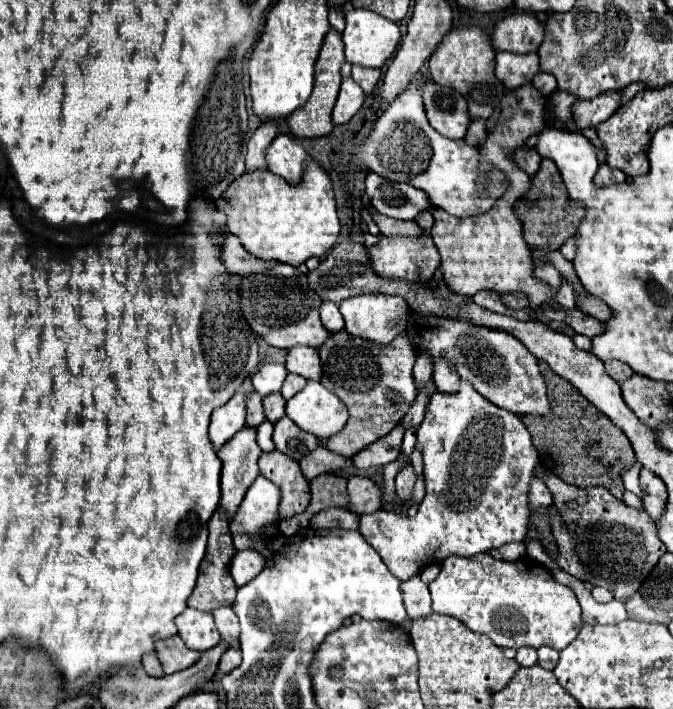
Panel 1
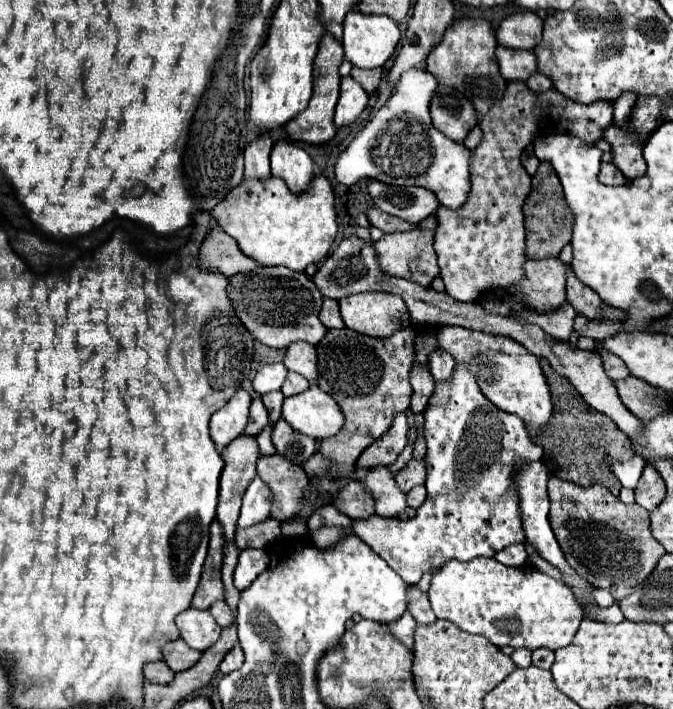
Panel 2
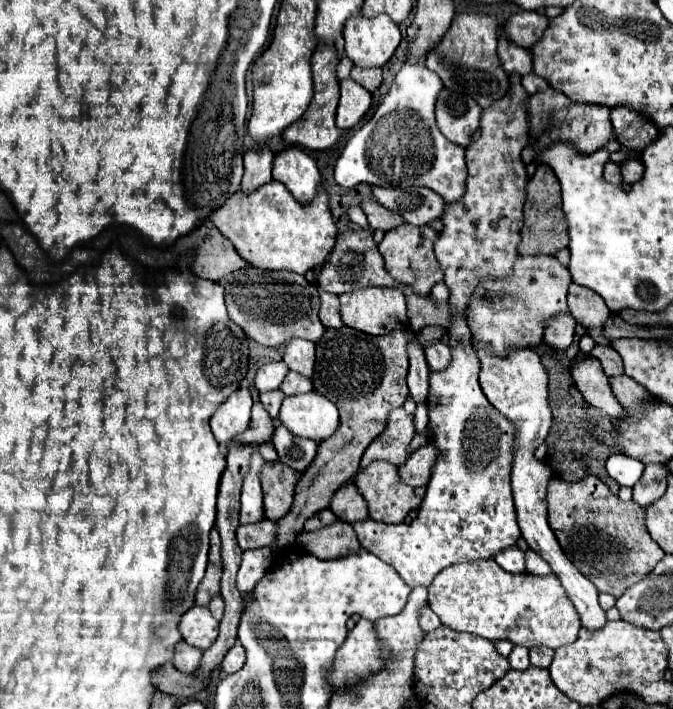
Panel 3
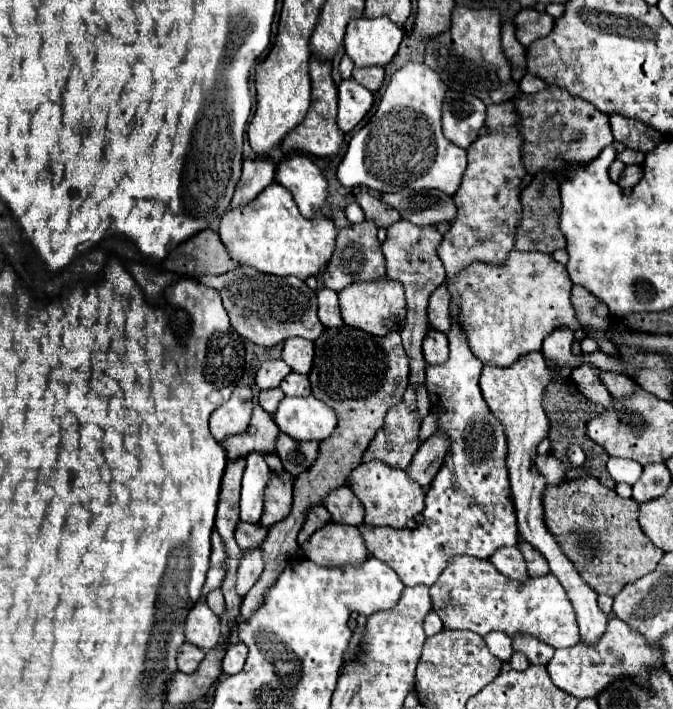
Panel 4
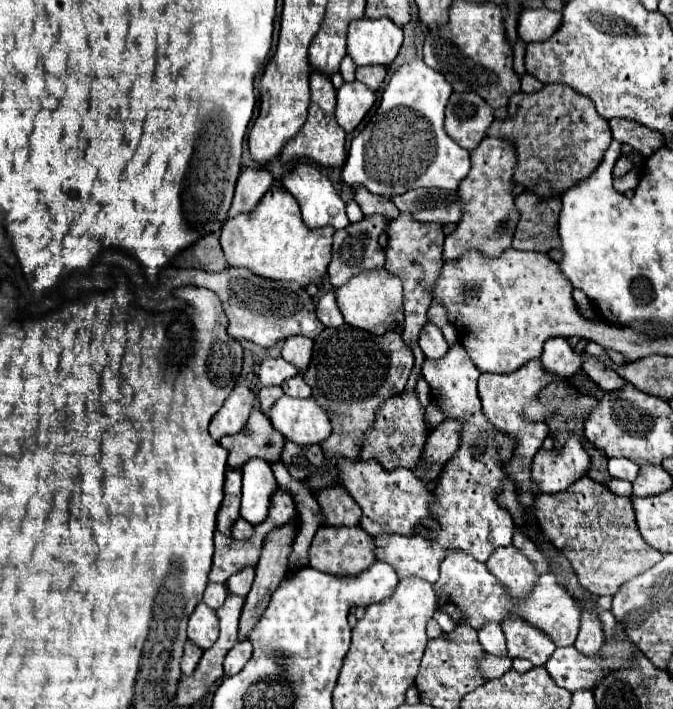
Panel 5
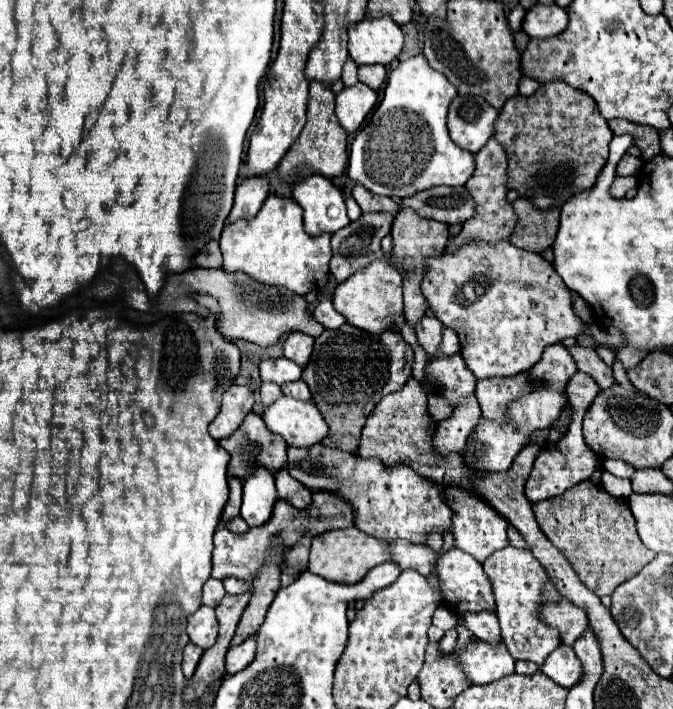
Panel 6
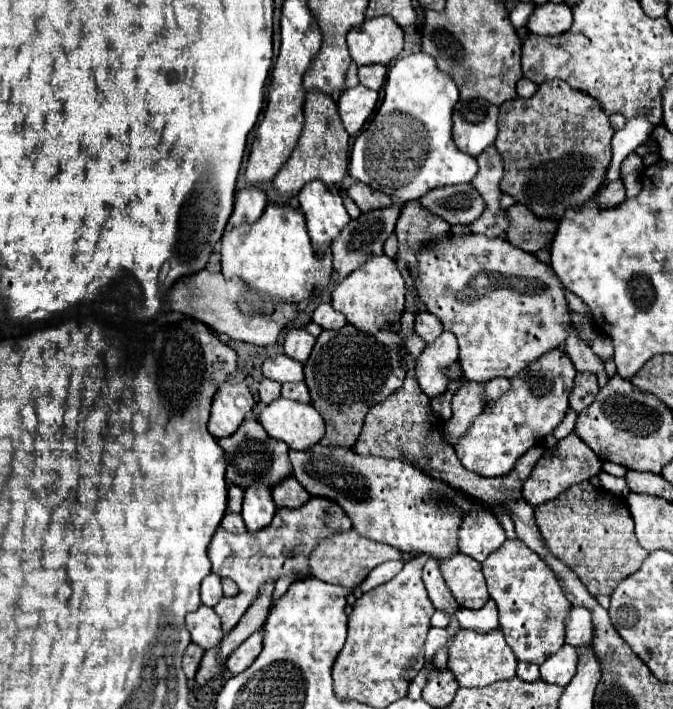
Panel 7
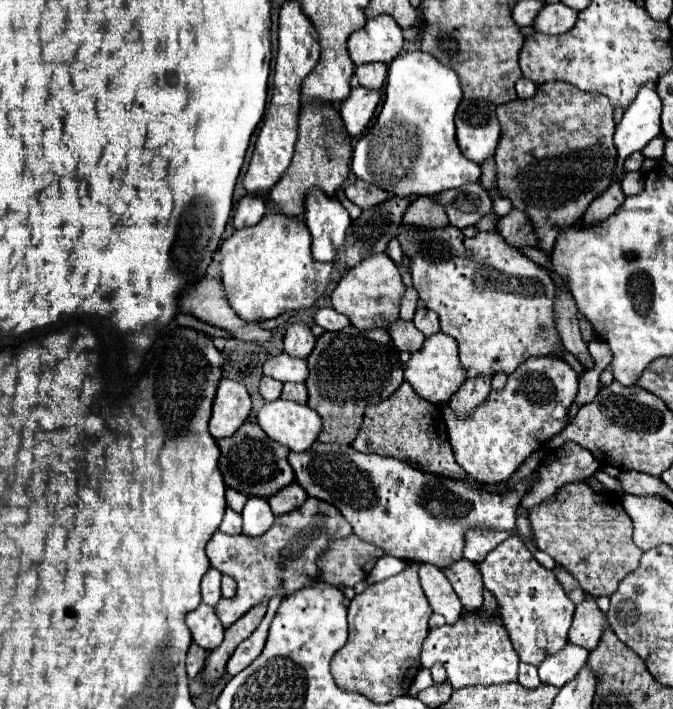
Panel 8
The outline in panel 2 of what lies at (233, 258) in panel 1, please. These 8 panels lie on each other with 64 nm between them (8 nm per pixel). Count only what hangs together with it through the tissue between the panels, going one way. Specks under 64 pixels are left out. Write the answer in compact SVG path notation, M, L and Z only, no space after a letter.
M214 226L202 240L198 260L200 260L202 270L208 270L208 272L216 270L216 272L224 274L226 278L234 276L238 272L250 272L250 270L258 268L258 264L254 260L250 260L248 256L244 256L240 252L234 238L230 238L218 226Z

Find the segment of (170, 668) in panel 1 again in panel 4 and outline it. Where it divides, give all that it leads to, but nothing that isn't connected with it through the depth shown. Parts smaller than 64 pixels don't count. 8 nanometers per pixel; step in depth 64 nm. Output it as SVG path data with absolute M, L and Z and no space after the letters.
M184 642L178 652L178 670L184 674L192 674L202 662L202 658L204 658L204 650L200 650L190 642Z

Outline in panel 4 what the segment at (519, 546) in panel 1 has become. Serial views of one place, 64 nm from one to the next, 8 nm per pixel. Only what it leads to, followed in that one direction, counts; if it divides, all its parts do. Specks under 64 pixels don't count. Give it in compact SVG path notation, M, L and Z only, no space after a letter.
M516 546L496 550L496 554L492 554L490 562L496 566L496 570L498 570L500 574L504 574L504 576L510 578L510 580L526 582L526 580L530 578L530 576L528 576L528 570L526 570L524 556L520 554L520 550L518 550Z

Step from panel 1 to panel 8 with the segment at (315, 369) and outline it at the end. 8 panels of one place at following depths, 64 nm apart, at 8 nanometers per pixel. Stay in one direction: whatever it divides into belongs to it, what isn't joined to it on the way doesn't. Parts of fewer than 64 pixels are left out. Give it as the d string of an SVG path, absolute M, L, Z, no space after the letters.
M294 322L294 324L286 326L286 330L284 330L284 352L286 354L290 354L294 358L308 358L314 344L316 344L316 336L312 334L312 330L306 324Z

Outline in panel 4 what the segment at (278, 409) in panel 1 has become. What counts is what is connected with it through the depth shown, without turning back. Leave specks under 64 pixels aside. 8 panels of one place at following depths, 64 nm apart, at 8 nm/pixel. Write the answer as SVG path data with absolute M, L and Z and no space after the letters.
M272 388L272 390L262 390L258 394L258 400L260 400L260 406L266 410L266 412L274 412L278 408L278 402L284 398L284 392L280 388Z

